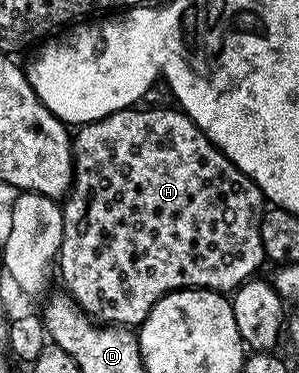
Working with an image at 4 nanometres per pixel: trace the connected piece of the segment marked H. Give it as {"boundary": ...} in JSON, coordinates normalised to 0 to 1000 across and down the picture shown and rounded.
{"boundary":[[[505,287],[495,298],[465,298],[468,292],[385,298],[318,330],[268,338],[244,362],[237,421],[251,429],[251,464],[237,483],[237,509],[204,544],[211,643],[191,686],[191,737],[197,727],[201,743],[211,745],[207,777],[251,804],[264,831],[334,871],[448,879],[488,855],[508,818],[542,791],[562,791],[572,780],[676,775],[736,786],[783,783],[786,772],[823,759],[863,729],[853,724],[886,705],[866,611],[866,587],[886,563],[876,507],[819,464],[806,464],[806,453],[793,453],[793,442],[779,442],[779,432],[766,432],[766,421],[746,416],[742,405],[696,373],[692,359],[612,295],[572,287]]]}

